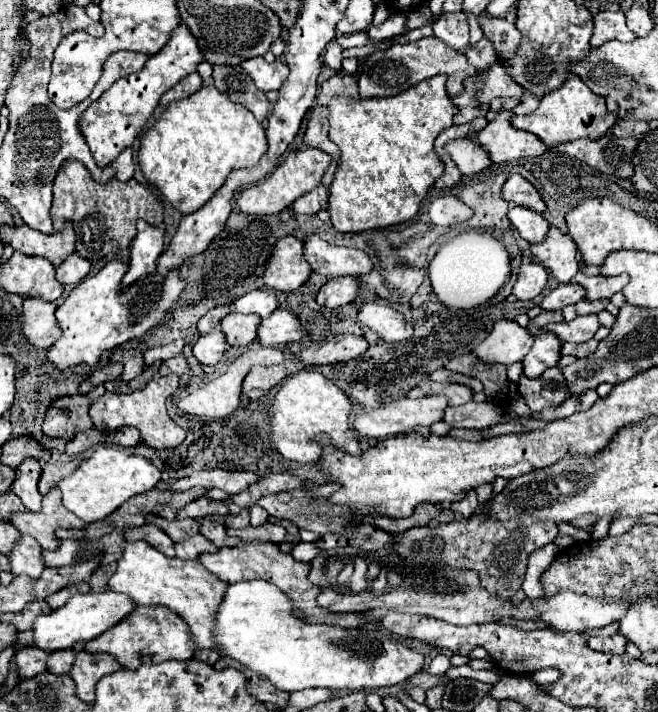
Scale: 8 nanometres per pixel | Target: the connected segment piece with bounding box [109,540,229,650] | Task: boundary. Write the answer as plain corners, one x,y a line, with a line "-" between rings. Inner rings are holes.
139,540
137,544
127,544
123,550
123,558
117,562
117,572
109,578
109,590
125,592
141,606
167,606
169,610
177,612
189,624
197,648
217,650
215,642
215,614
217,608
229,588
227,582
219,580
211,574
201,562
197,560
181,560
181,558
167,558
165,554
157,552
153,546

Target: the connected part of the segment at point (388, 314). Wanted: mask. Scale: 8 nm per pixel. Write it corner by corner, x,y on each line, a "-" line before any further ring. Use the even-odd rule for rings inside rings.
375,302
363,304
359,310
359,322
365,324
375,334
379,334
385,342
403,342
413,336
413,332
407,332
403,314
399,314
391,306
383,306

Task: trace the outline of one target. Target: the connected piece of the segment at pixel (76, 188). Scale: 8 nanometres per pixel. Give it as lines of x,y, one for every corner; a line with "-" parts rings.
67,162
55,178
53,184
53,208
51,208
53,228
59,232
67,222
73,224
77,234
77,254
85,260
101,260
109,254
129,248
135,238
137,220
145,220
147,224
163,222
163,206
159,198
141,186
137,180
119,182
111,180
107,186
99,186
91,180
85,166
77,162

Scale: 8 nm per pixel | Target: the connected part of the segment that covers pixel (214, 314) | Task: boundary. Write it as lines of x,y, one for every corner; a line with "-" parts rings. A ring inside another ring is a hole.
217,306
213,310
209,310
199,322
197,322
197,328
199,328
199,334
205,336
209,334
213,328
219,326
219,322
229,314
229,306

